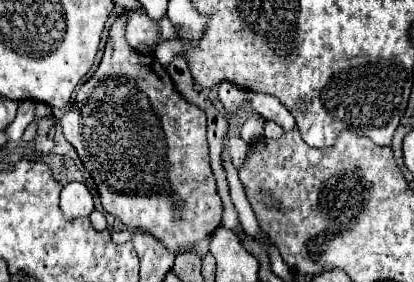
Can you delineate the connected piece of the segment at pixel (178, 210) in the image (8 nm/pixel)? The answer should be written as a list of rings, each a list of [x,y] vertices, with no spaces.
[[[123,16],[115,20],[115,24],[111,26],[109,30],[109,40],[105,44],[105,54],[103,54],[103,60],[101,64],[97,66],[95,74],[87,80],[87,84],[93,84],[91,88],[83,86],[77,96],[75,96],[75,106],[69,108],[69,112],[63,116],[63,118],[56,118],[53,114],[49,115],[46,111],[46,104],[39,104],[37,102],[37,116],[39,118],[54,118],[57,122],[61,122],[61,128],[63,128],[63,134],[65,138],[71,142],[71,146],[77,150],[81,162],[85,164],[87,172],[93,176],[95,184],[97,184],[97,190],[99,190],[99,196],[101,196],[101,204],[103,204],[103,210],[107,214],[113,214],[115,218],[119,218],[127,228],[139,228],[139,230],[145,230],[147,234],[151,234],[153,238],[157,238],[169,252],[173,252],[177,256],[177,252],[181,252],[181,248],[193,248],[195,244],[199,244],[203,238],[207,238],[207,234],[211,234],[219,224],[221,224],[221,212],[223,212],[223,206],[221,206],[221,198],[217,194],[217,188],[215,188],[215,176],[213,176],[213,170],[209,166],[209,148],[207,148],[207,126],[205,126],[205,112],[199,110],[197,106],[189,104],[173,86],[167,70],[155,60],[155,56],[143,56],[143,54],[137,54],[127,42],[125,42],[125,20]]]

